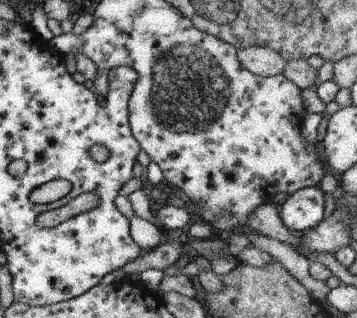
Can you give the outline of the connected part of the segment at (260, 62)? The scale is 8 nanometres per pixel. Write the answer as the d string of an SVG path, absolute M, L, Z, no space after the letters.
M268 47L244 48L244 50L237 50L236 54L246 70L263 77L283 74L286 68L287 61Z

